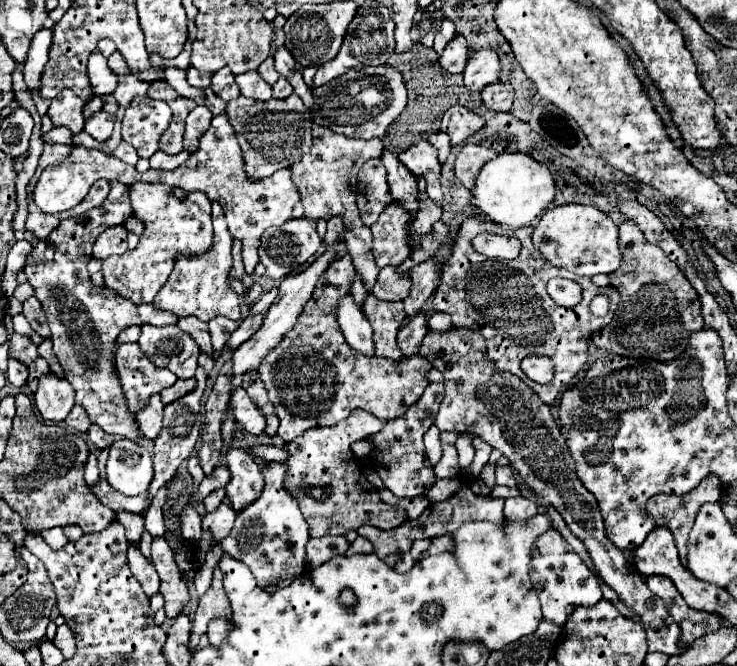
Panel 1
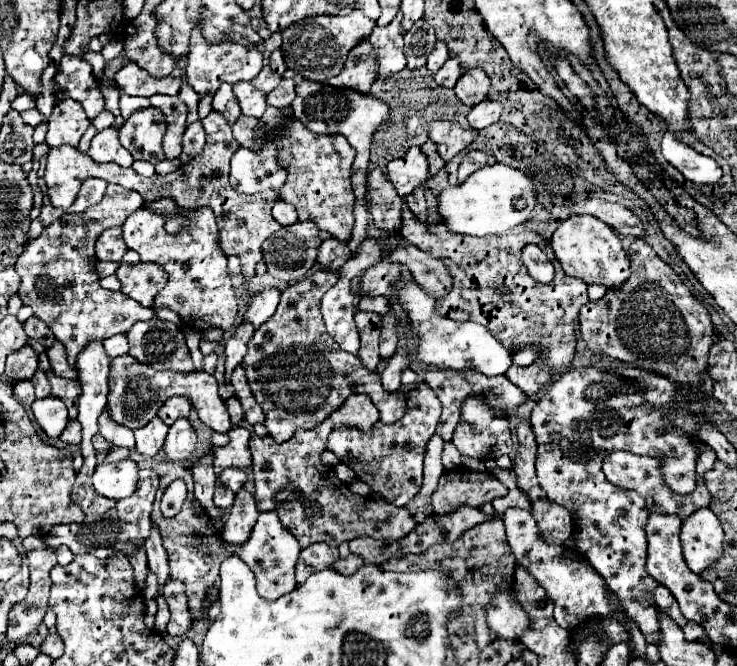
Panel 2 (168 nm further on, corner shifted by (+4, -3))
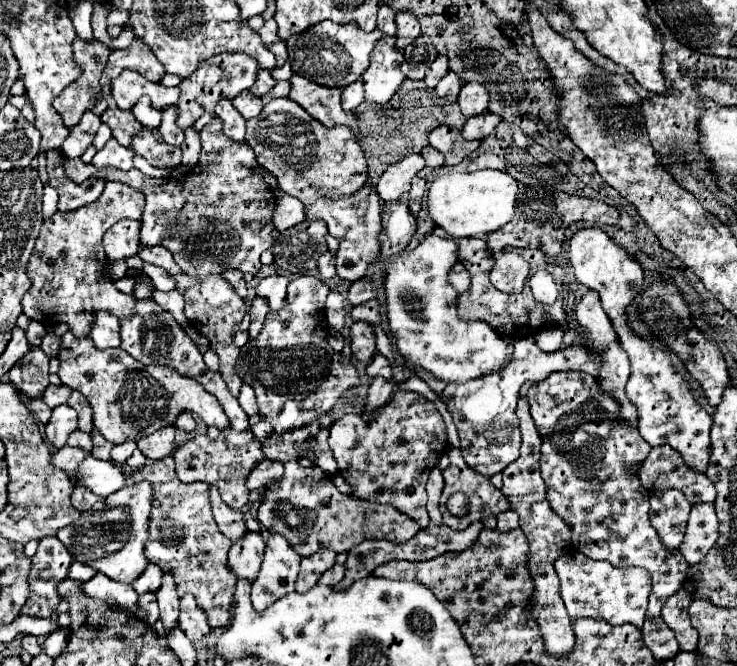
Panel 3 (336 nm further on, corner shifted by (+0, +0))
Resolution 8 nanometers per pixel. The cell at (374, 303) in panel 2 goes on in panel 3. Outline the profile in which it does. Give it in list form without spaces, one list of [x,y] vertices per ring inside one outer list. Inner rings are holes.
[[[370,299],[366,303],[360,303],[356,305],[350,315],[352,315],[352,321],[368,321],[372,325],[380,325],[382,323],[382,315],[380,315],[380,309],[382,305],[376,301],[376,299]]]

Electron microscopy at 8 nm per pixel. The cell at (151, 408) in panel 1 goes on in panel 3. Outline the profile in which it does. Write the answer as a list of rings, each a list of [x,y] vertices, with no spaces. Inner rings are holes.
[[[168,425],[164,429],[158,429],[152,435],[140,437],[136,443],[146,457],[164,459],[174,451],[174,433],[176,433],[176,429],[172,425]]]

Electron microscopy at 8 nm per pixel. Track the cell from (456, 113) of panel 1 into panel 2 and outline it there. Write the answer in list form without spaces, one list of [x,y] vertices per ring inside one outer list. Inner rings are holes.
[[[438,120],[430,124],[430,140],[436,144],[436,150],[444,162],[450,162],[458,152],[470,146],[476,136],[476,130],[464,130],[458,122]]]

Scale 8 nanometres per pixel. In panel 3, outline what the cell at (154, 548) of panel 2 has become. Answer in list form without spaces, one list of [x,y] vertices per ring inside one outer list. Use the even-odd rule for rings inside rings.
[[[168,571],[162,577],[162,585],[156,591],[158,605],[160,605],[160,619],[164,623],[164,629],[174,627],[178,621],[178,595],[176,595],[176,585],[174,585],[174,575]]]

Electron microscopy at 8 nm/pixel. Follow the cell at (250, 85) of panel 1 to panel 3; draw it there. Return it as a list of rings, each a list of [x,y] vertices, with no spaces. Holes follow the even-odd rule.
[[[242,91],[240,95],[234,97],[234,107],[242,113],[244,119],[252,119],[252,117],[258,117],[260,111],[262,111],[262,99],[256,97],[254,93],[250,91]]]

